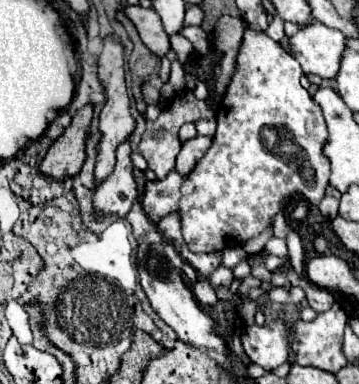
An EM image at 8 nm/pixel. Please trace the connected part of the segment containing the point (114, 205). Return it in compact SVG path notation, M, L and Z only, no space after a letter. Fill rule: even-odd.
M127 140L117 148L115 170L95 190L93 212L97 220L105 220L111 214L117 214L119 218L127 216L133 206L133 200L139 196L131 170L131 146Z

